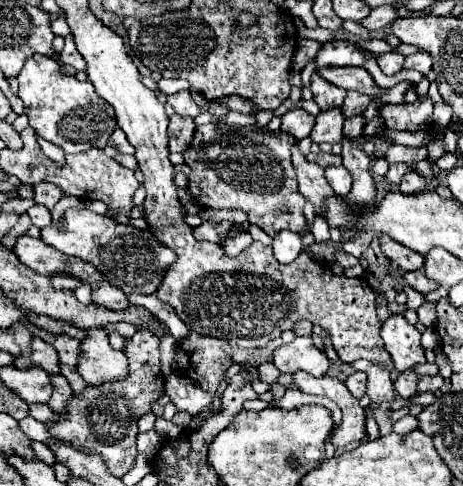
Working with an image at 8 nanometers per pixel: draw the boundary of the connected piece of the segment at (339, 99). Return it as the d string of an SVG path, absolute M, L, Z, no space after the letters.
M317 72L311 78L311 90L313 90L313 100L319 104L321 110L341 106L345 100L345 90L339 90L337 86L331 86L325 78L321 78Z

